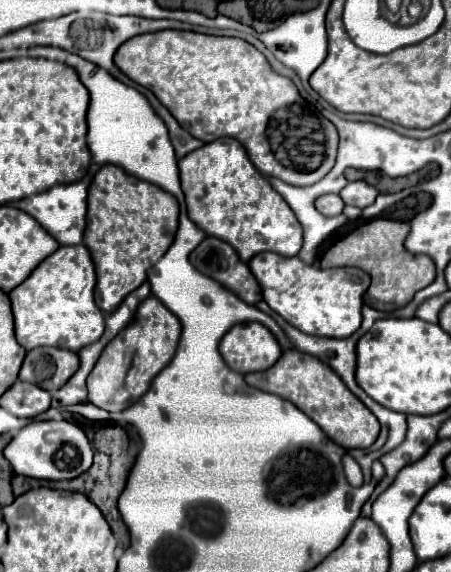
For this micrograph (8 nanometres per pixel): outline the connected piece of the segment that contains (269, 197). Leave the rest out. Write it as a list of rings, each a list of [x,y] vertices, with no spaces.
[[[218,138],[210,144],[204,144],[202,148],[186,154],[180,162],[180,182],[182,192],[186,196],[186,210],[188,218],[206,234],[216,236],[238,252],[242,260],[250,260],[258,252],[276,252],[280,256],[296,256],[302,246],[302,228],[296,220],[290,206],[284,202],[284,198],[268,184],[264,176],[252,166],[252,162],[246,156],[244,146],[236,142],[234,138]]]

